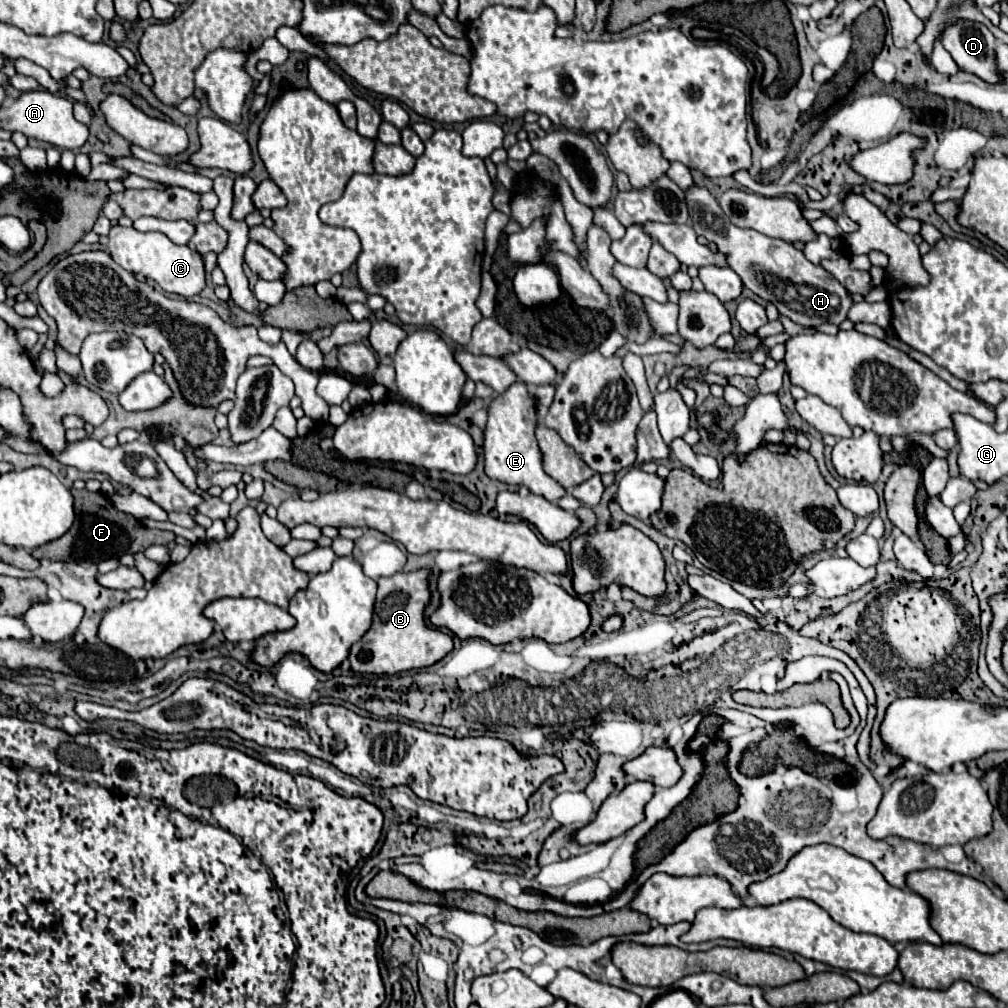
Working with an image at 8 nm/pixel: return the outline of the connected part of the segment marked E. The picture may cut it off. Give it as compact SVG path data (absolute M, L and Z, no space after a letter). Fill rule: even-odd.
M524 382L512 384L504 394L494 398L492 404L488 406L488 422L484 428L486 474L506 484L528 486L532 494L546 496L546 500L550 502L558 502L566 494L566 490L542 468L542 452L534 436L536 424L538 424L536 402L530 396L528 386Z

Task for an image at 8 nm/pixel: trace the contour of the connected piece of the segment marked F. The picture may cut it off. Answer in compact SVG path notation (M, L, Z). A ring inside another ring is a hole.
M72 488L72 496L74 496L74 510L76 510L76 520L70 528L70 532L66 532L66 536L52 540L50 544L38 546L32 550L32 554L42 560L44 556L48 556L50 560L64 560L64 562L80 562L80 560L88 560L88 562L102 562L106 558L120 558L124 552L128 554L136 554L138 550L148 548L150 544L170 544L174 542L174 534L166 532L166 530L152 530L142 526L134 516L124 514L120 510L114 508L114 504L104 496L104 494L92 494L88 490L76 490Z

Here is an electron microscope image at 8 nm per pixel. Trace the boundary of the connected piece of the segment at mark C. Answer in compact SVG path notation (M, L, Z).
M112 226L108 238L110 238L108 254L128 272L152 278L166 292L180 294L184 298L196 296L204 290L206 272L204 272L202 254L198 250L192 250L188 246L176 246L170 242L168 236L160 232L138 232L134 228L124 228L124 226Z

